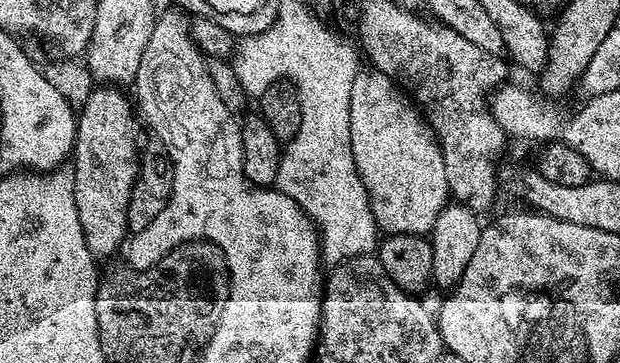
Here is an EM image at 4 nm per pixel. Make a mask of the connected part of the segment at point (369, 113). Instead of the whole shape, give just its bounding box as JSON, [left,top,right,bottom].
[350,67,451,237]

